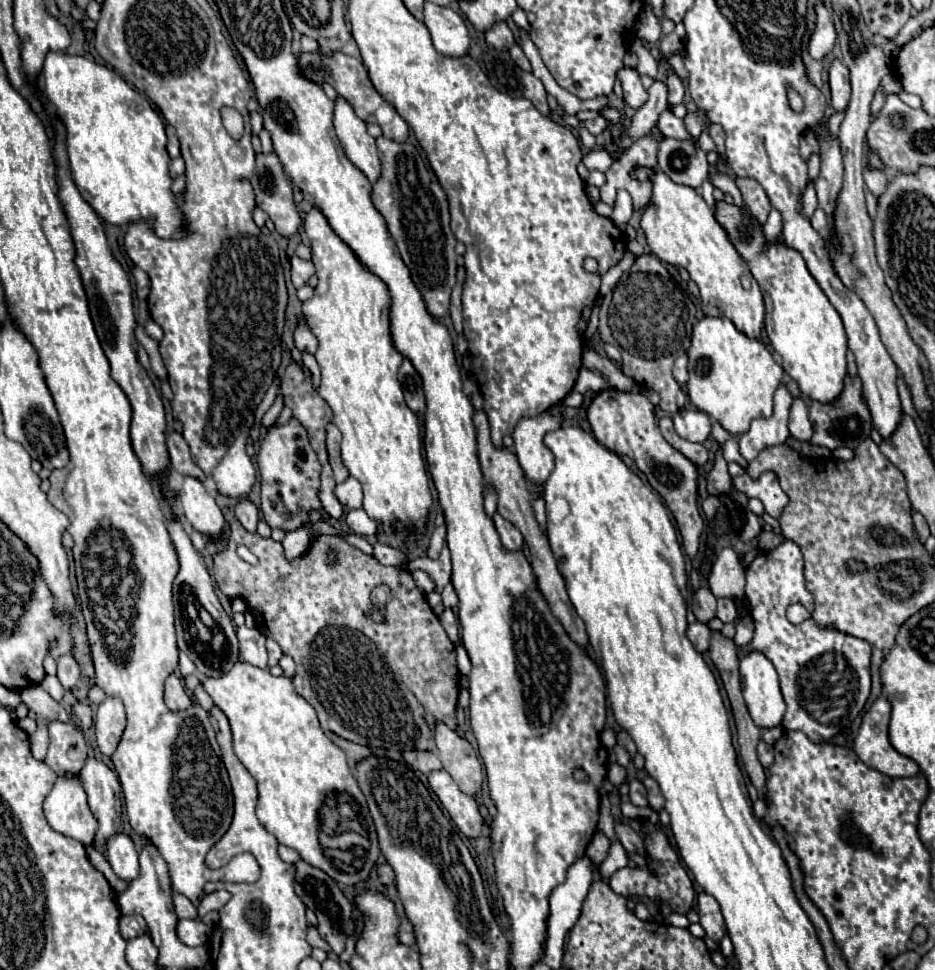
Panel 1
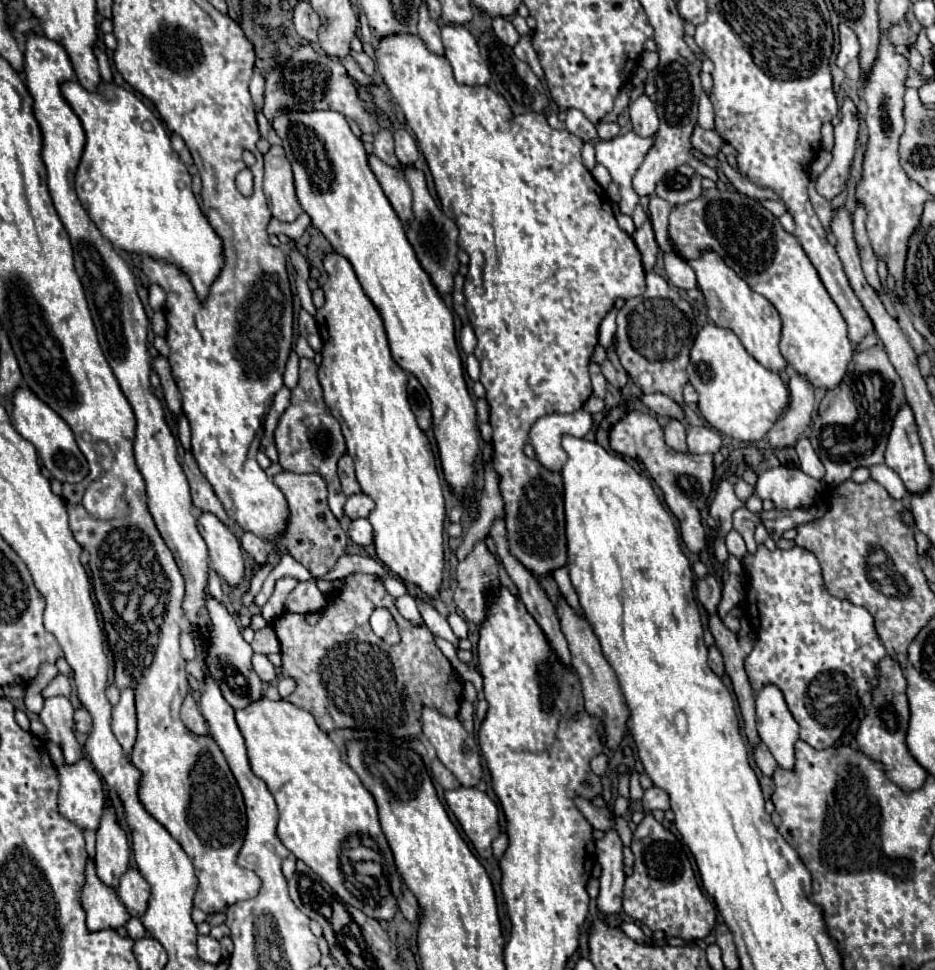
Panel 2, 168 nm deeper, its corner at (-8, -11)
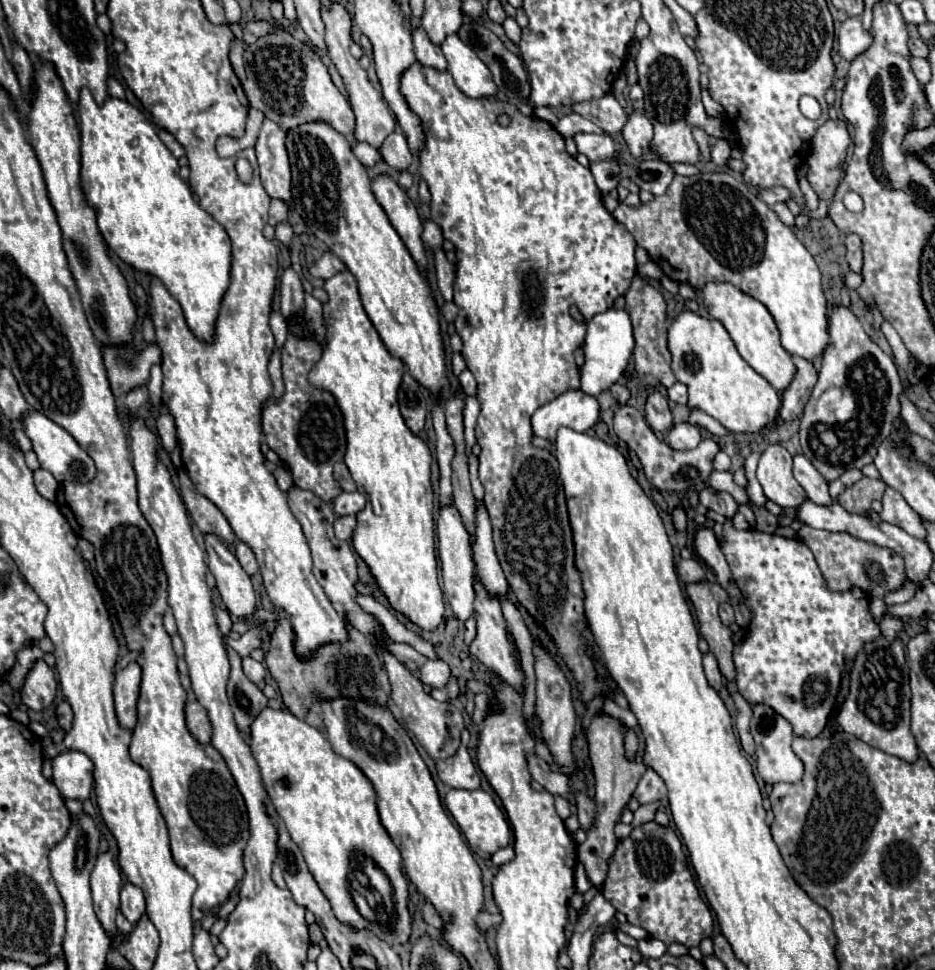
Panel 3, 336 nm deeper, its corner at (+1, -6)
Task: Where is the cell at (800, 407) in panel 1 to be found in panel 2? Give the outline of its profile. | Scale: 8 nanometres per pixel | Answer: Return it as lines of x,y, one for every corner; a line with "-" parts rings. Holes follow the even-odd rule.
799,438
795,450
797,450
797,454
799,454
801,470
803,470
807,476
811,476
811,478
821,480
821,478
825,476
825,468
823,468
823,464
821,464
819,456
815,454
815,450
811,448
811,442
809,442
807,438

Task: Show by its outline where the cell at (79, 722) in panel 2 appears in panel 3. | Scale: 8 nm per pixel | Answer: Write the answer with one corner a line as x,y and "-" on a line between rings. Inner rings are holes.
62,701
62,703
56,705
56,719
58,719
58,725
64,731
70,731
70,727
72,727
72,709
70,709
68,701

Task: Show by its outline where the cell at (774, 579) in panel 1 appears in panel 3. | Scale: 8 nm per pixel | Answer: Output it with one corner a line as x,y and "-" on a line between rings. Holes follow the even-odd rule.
726,519
720,549
752,611
746,639
734,647
732,655
736,683
742,697
750,705
764,703
772,707
792,725
796,735
818,737
836,703
844,661
854,659
864,643
880,637
880,629
868,611
868,595
858,587
848,591
830,591
812,551
800,539
786,539
756,529
738,531
734,529
732,519

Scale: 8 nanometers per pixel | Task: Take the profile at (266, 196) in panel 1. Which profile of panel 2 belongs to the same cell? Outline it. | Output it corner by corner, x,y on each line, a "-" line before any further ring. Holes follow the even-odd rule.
271,146
265,154
265,196
271,204
271,214
281,222
293,222
303,212
295,196
291,164
281,146

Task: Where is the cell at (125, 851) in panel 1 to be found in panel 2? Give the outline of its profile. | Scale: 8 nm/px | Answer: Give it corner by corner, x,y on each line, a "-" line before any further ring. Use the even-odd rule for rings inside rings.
129,868
119,880
117,894
123,900
123,904
127,906
129,914
133,918
139,918
145,912
145,908
147,908
147,900
149,900
151,888
149,888
147,880
139,874
137,868

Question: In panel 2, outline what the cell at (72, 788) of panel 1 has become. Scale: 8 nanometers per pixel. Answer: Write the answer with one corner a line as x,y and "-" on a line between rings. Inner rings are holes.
81,760
73,766
59,766
59,814
67,820
71,820
79,830
97,830
99,828
99,818
105,806
105,792
103,792
103,782
97,776
95,768
91,766
89,760

